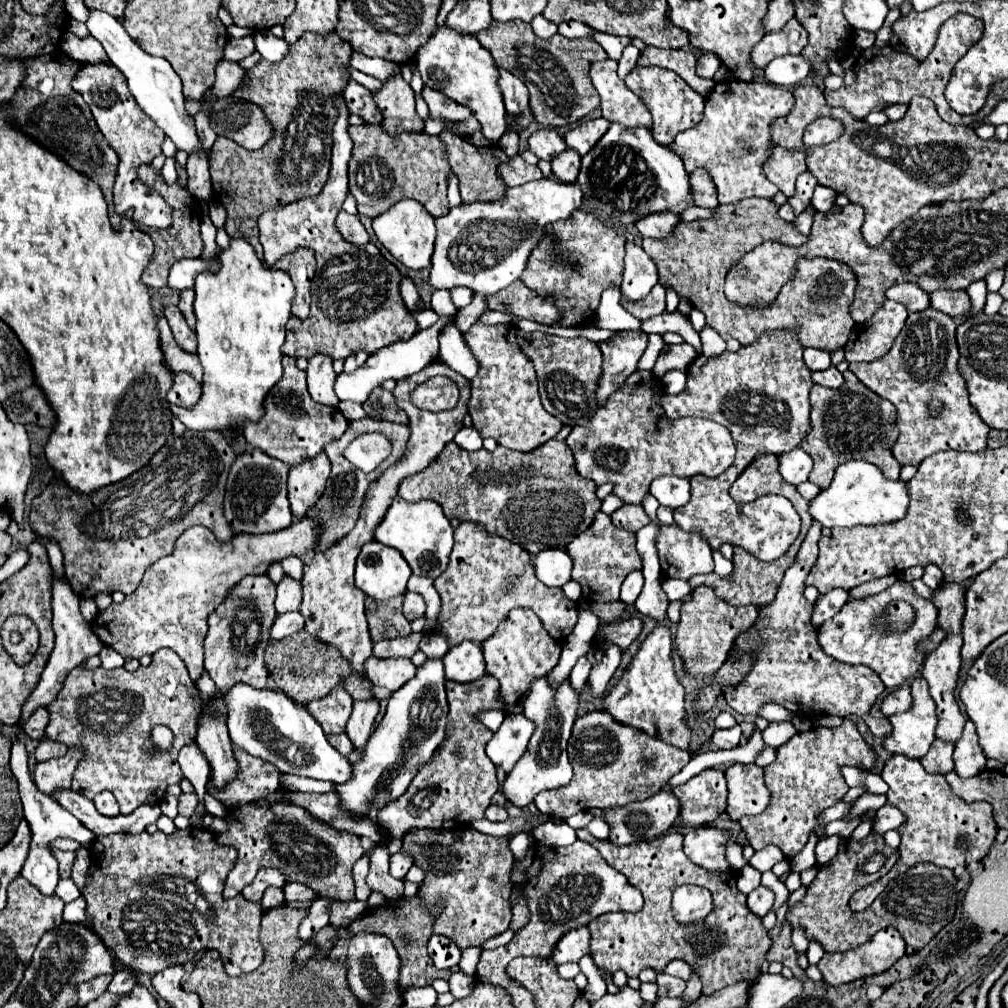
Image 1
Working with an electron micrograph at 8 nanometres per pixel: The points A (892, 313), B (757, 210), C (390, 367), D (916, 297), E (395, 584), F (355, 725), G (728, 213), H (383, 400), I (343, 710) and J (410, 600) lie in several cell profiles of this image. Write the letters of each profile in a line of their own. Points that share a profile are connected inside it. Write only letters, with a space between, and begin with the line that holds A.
A
B G
C
D
E
F
H
I
J

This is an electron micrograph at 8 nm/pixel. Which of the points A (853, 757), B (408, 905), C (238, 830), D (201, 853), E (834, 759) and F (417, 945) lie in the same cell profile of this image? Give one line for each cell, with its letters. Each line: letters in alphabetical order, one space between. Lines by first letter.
A E
B F
C
D

